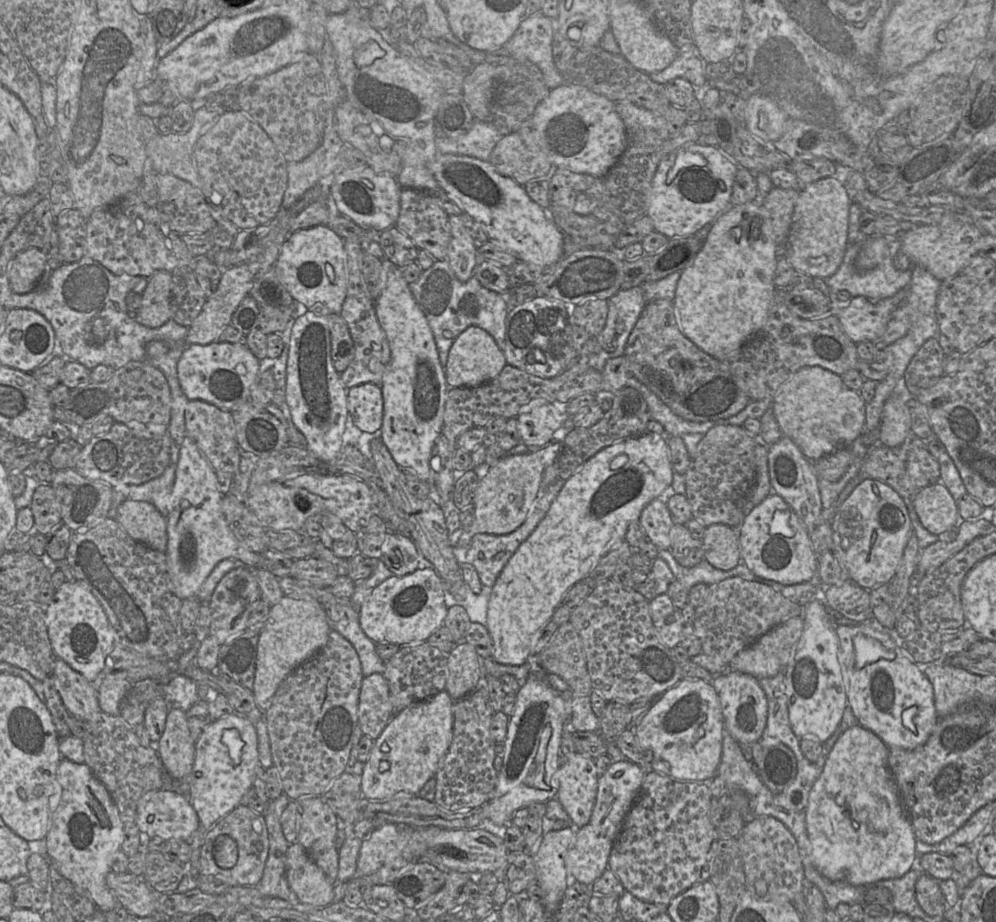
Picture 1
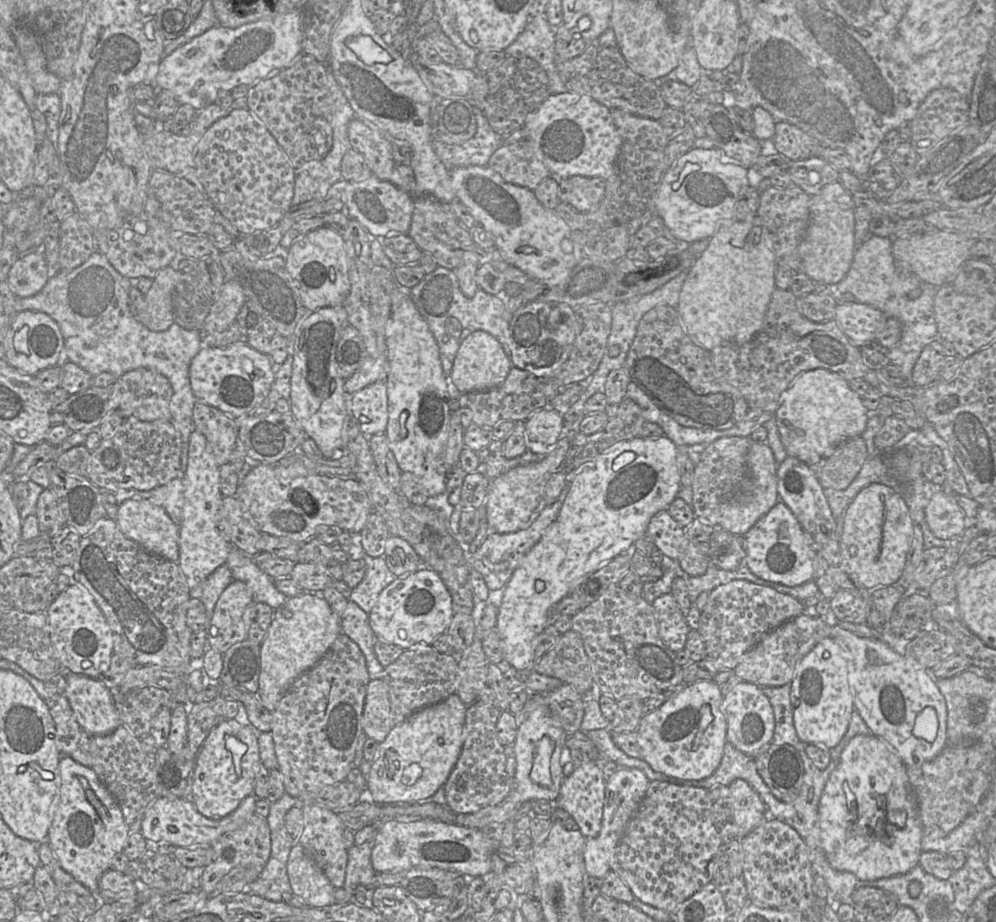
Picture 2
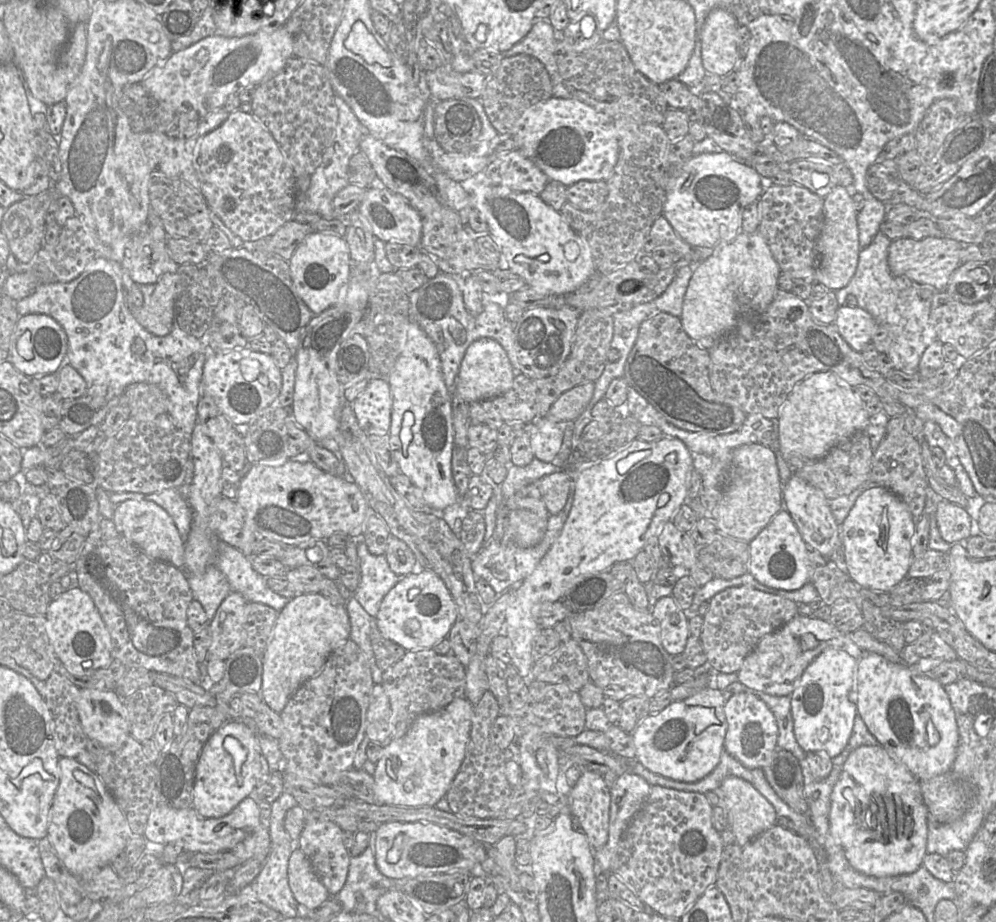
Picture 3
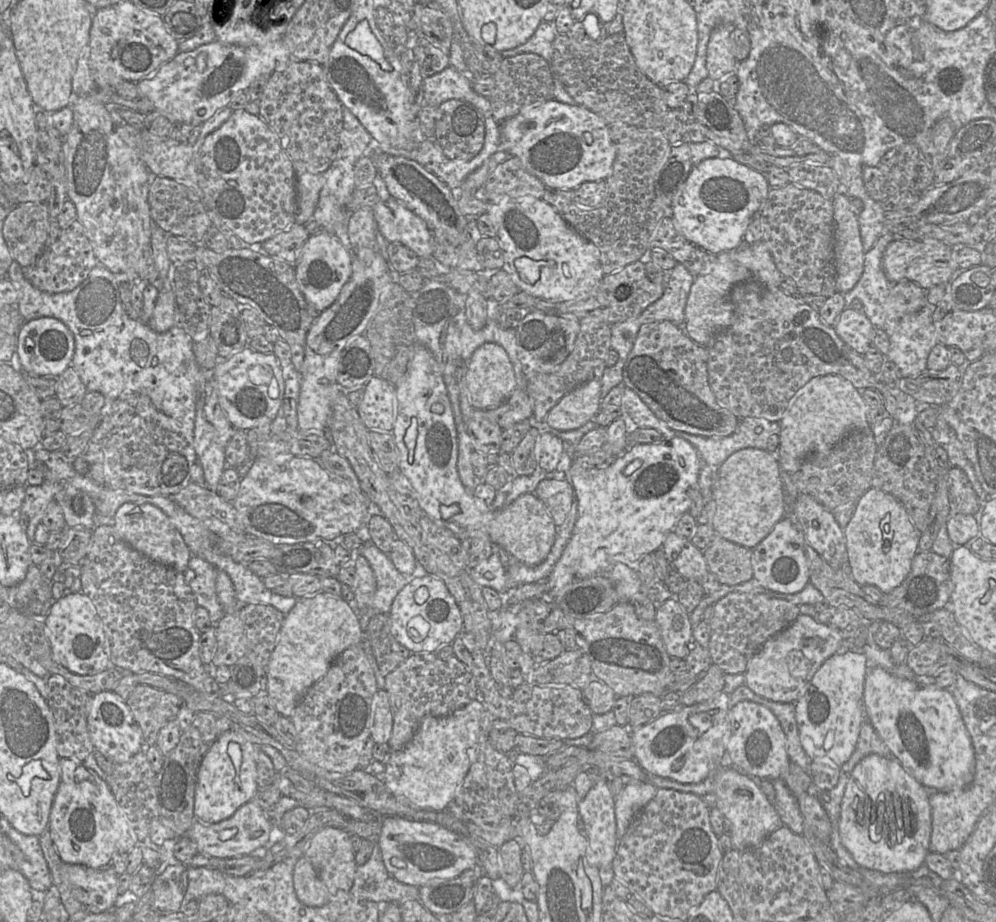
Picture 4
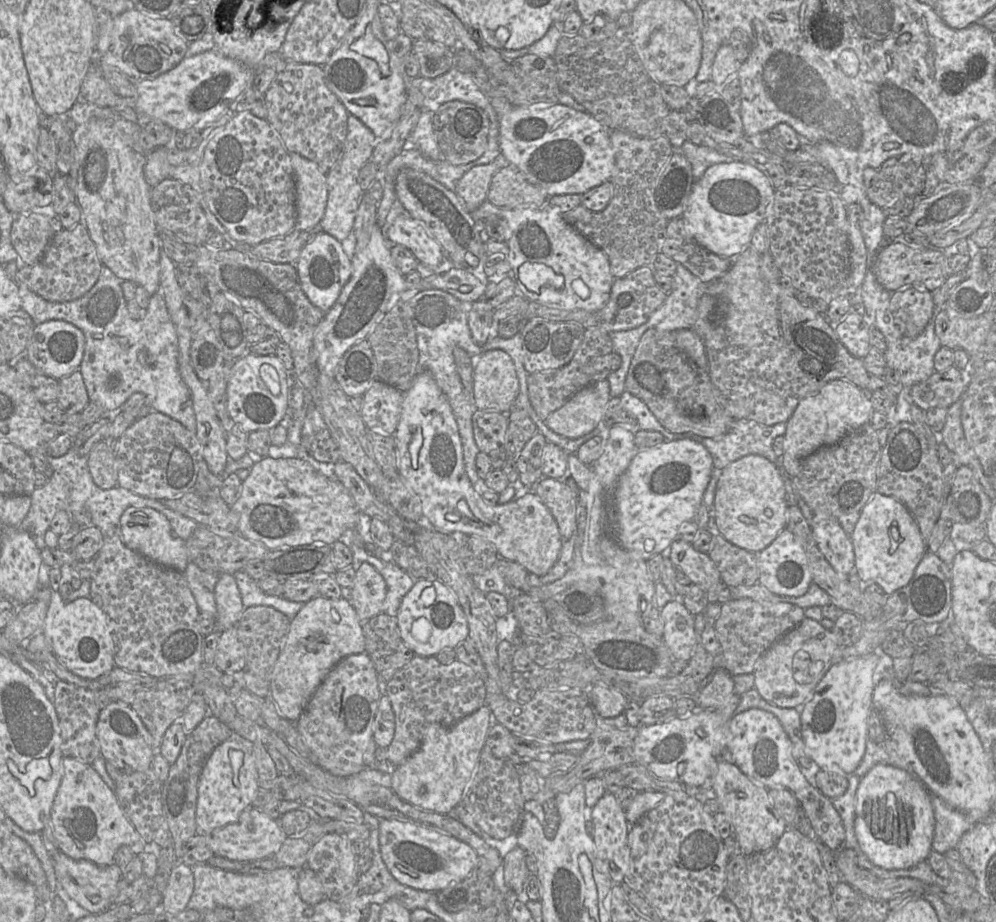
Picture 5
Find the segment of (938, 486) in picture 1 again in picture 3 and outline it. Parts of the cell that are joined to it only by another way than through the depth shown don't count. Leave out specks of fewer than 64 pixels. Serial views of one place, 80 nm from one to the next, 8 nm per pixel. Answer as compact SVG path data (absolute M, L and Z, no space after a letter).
M942 500L937 505L935 517L946 542L964 543L971 536L971 517L961 506Z

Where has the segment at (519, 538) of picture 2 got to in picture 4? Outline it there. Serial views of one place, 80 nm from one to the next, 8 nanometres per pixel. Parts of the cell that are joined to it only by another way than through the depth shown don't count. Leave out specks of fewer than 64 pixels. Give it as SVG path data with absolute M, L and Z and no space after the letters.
M573 488L572 507L564 523L558 527L556 538L551 548L551 551L548 554L547 558L541 564L537 566L527 566L515 560L504 549L499 548L498 553L493 553L488 559L484 560L476 567L471 569L471 576L473 580L481 587L491 587L495 589L501 595L506 594L509 590L513 590L514 588L522 584L544 582L551 573L557 561L559 560L564 548L569 541L573 527L576 522L577 506L577 497Z

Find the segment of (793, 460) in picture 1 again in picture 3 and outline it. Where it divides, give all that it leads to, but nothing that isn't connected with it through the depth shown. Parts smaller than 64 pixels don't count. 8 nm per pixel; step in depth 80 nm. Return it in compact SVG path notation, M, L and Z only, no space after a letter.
M793 474L783 485L782 496L784 509L790 513L806 544L823 556L830 558L839 545L841 526L837 524L831 512L829 499L820 489L809 484L796 474Z

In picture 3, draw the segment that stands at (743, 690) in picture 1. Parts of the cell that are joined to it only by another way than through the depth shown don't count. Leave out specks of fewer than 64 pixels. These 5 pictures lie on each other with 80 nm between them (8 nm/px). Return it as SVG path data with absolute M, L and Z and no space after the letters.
M740 692L726 700L727 732L725 750L749 768L762 768L777 748L778 726L766 703L752 692Z

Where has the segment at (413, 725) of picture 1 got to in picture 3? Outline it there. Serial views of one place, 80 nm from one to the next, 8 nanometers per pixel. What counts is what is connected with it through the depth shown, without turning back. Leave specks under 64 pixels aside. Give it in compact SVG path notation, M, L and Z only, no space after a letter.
M456 698L444 709L418 716L406 734L388 740L382 756L376 762L374 777L374 804L401 807L436 807L446 794L464 760L470 737L474 705L464 698Z

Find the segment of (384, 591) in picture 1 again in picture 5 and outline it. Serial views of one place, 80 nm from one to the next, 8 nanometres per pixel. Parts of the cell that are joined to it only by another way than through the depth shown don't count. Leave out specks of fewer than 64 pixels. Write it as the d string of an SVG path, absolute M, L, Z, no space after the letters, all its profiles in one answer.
M437 578L417 580L403 597L396 617L405 645L418 656L436 656L443 649L455 649L469 637L467 618L456 594Z

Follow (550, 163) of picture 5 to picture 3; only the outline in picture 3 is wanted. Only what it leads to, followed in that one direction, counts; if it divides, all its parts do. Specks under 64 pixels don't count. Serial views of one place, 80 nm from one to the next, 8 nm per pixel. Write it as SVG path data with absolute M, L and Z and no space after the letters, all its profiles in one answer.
M552 96L527 109L512 134L516 147L550 180L566 187L581 180L607 181L619 159L619 139L614 118L572 97Z

